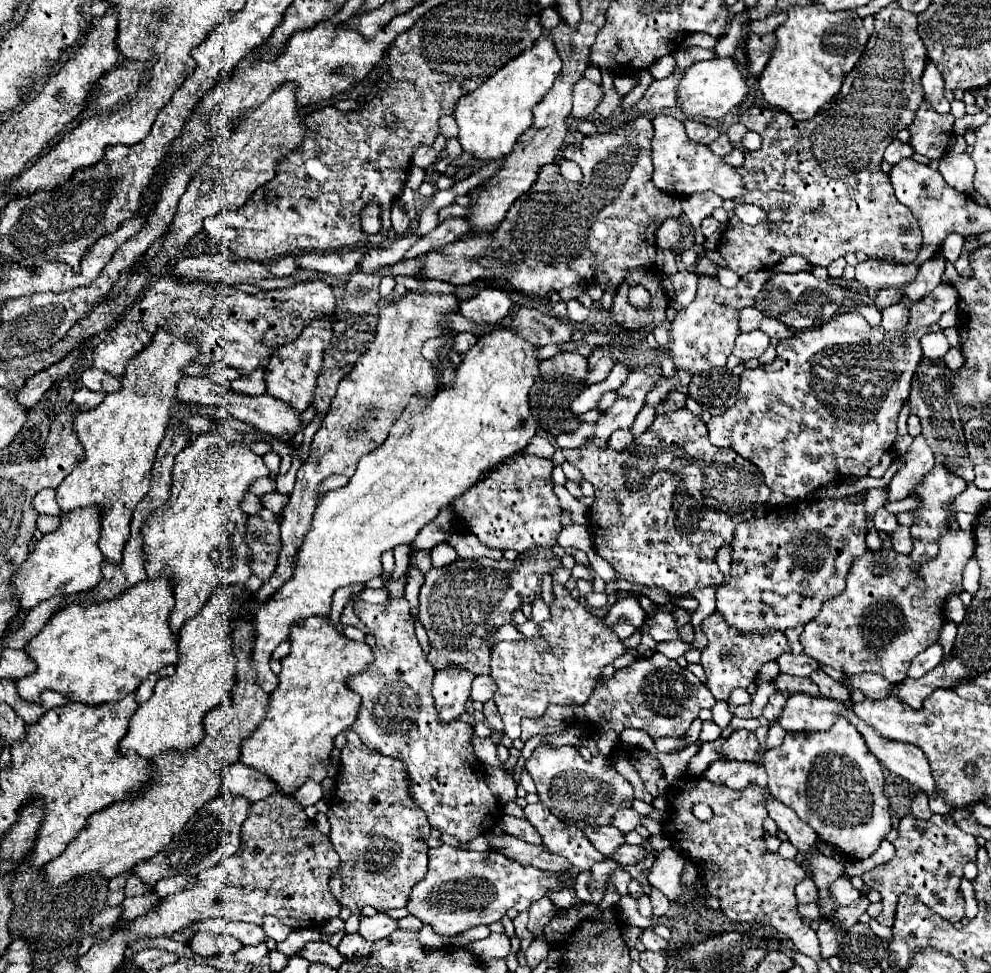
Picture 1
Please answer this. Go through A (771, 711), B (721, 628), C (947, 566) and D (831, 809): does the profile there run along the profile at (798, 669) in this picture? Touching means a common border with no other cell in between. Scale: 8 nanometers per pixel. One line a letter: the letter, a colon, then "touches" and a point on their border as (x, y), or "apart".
A: apart
B: touches (781, 653)
C: touches (811, 657)
D: apart

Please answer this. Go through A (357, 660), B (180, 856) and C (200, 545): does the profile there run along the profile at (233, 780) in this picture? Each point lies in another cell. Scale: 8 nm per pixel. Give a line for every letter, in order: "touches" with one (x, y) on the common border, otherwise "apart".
A: touches (258, 772)
B: touches (236, 796)
C: apart

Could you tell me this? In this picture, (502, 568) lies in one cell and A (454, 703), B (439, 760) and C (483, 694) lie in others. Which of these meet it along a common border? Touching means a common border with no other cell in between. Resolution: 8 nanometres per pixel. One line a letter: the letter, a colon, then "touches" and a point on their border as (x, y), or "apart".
A: touches (459, 666)
B: touches (429, 663)
C: touches (482, 674)

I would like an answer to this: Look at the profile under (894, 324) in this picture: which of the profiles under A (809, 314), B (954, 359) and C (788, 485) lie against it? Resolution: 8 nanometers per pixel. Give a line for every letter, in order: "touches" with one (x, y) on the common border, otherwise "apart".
A: apart
B: apart
C: touches (900, 330)

